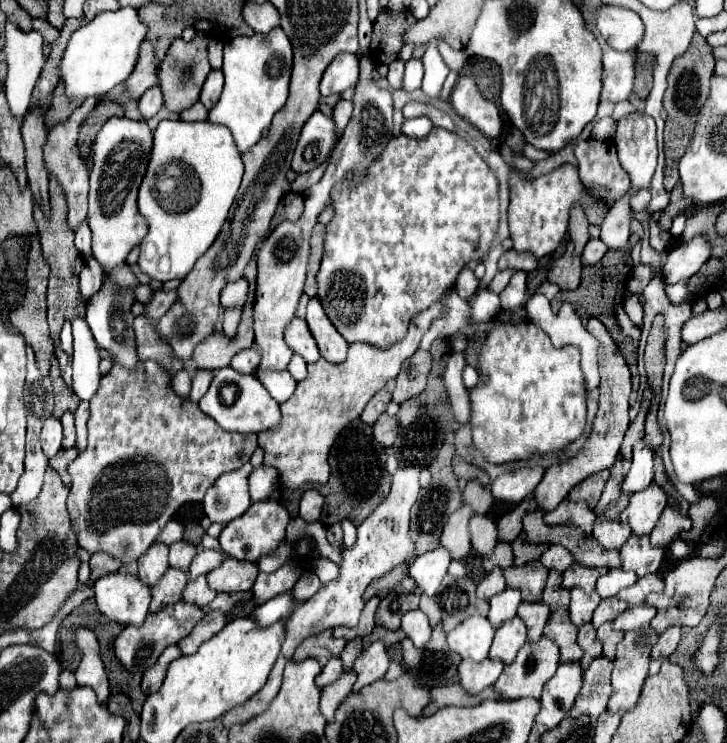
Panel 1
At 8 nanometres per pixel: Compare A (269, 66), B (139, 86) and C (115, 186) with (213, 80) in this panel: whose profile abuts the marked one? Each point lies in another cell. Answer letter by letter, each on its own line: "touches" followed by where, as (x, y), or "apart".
A: touches (222, 88)
B: apart
C: apart

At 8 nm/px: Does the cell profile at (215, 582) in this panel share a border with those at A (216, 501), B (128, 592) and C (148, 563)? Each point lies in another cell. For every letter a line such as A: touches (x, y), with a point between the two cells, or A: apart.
A: apart
B: apart
C: apart

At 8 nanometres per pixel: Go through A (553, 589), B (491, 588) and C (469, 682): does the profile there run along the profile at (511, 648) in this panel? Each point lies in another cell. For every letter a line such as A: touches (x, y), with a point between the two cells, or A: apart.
A: apart
B: apart
C: touches (497, 659)

